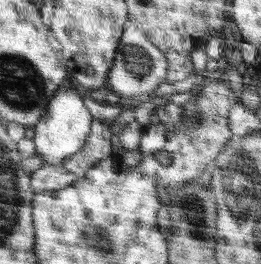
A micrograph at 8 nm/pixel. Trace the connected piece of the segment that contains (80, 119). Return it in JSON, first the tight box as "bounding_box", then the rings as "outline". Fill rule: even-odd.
{"bounding_box":[33,89,93,165],"outline":[[[74,89],[59,90],[47,106],[47,112],[43,114],[42,120],[33,126],[36,152],[42,156],[44,164],[59,165],[67,160],[67,157],[78,153],[87,144],[93,119],[85,104],[82,104],[82,98],[74,92]]]}

